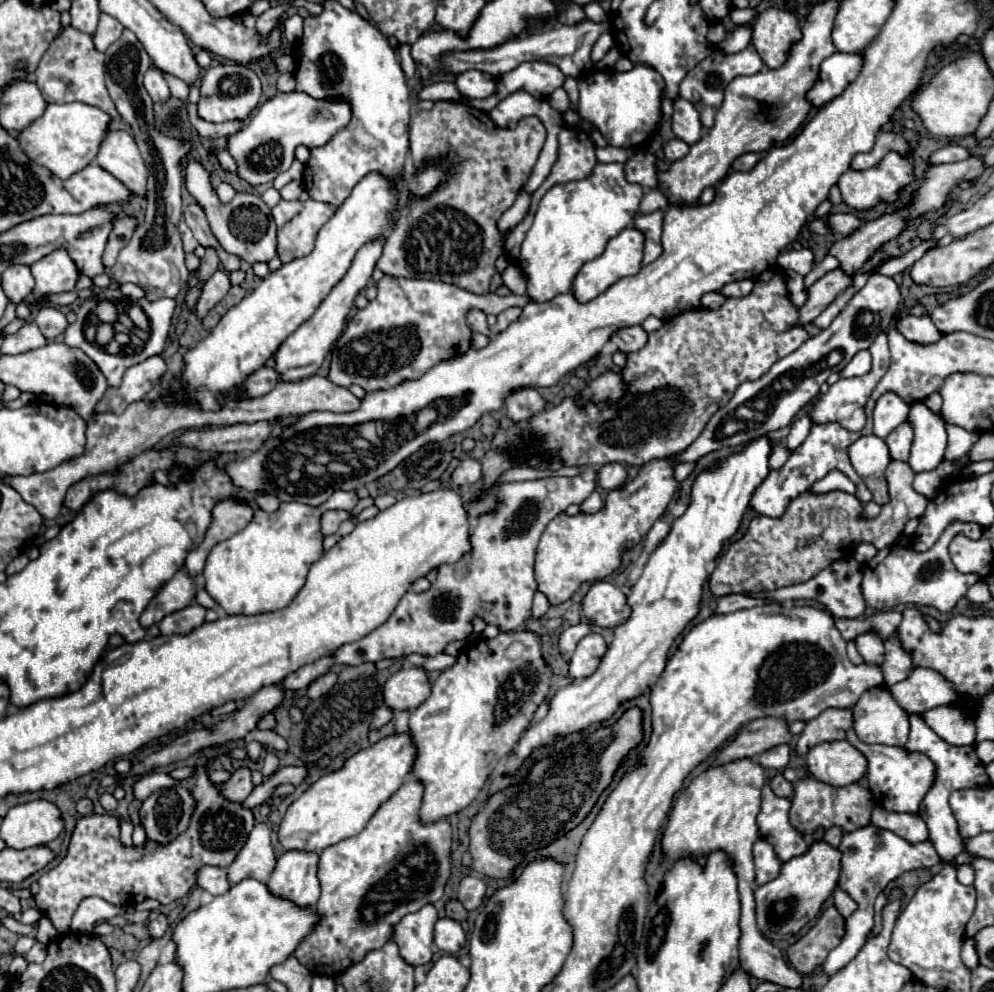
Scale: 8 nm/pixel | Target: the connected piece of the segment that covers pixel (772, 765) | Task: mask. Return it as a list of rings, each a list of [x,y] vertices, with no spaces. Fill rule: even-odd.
[[[776,745],[774,749],[768,749],[766,753],[758,755],[758,763],[764,769],[784,769],[788,765],[788,755],[790,747],[788,745]]]

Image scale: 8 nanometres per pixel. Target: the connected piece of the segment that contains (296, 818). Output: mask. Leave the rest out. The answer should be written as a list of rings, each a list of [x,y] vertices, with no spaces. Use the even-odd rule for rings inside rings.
[[[390,735],[376,745],[358,751],[342,769],[320,777],[308,791],[304,791],[286,811],[278,829],[278,843],[284,851],[322,851],[338,841],[358,835],[376,809],[402,785],[414,765],[416,749],[410,735]]]

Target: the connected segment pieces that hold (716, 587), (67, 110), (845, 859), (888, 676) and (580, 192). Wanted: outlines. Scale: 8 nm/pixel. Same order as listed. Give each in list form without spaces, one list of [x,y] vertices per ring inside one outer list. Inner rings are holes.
[[[892,459],[886,471],[890,501],[872,521],[862,519],[860,501],[854,495],[842,491],[832,491],[826,495],[814,495],[808,491],[796,497],[788,505],[786,513],[778,519],[764,515],[754,517],[746,535],[728,547],[726,555],[718,561],[716,569],[712,571],[708,579],[712,595],[724,597],[730,593],[744,591],[774,591],[780,587],[804,583],[818,575],[818,571],[826,569],[832,561],[850,557],[858,543],[872,543],[876,549],[894,545],[902,535],[904,525],[926,511],[928,499],[914,491],[914,471],[908,463]],[[826,511],[828,517],[824,517]]]
[[[50,103],[42,117],[18,133],[18,143],[34,163],[50,169],[50,173],[54,173],[58,179],[68,179],[94,161],[108,123],[110,115],[98,107],[86,103]]]
[[[866,825],[862,829],[856,829],[852,833],[844,833],[842,843],[838,847],[842,853],[842,873],[838,885],[858,903],[858,909],[846,919],[846,935],[838,947],[834,947],[826,961],[822,963],[824,973],[834,975],[838,969],[842,969],[856,953],[858,949],[866,943],[872,927],[874,927],[874,899],[878,897],[880,891],[886,889],[890,881],[894,881],[898,875],[910,869],[920,869],[920,867],[936,867],[940,863],[940,857],[930,841],[922,843],[908,843],[906,839],[898,837],[892,831],[878,829],[874,825]]]
[[[898,635],[890,637],[886,643],[886,659],[882,663],[882,673],[884,673],[884,681],[886,685],[894,685],[902,679],[906,679],[910,675],[910,671],[914,669],[910,655],[902,649]]]
[[[598,163],[590,177],[554,185],[542,197],[534,223],[520,247],[518,267],[526,277],[526,293],[536,303],[568,293],[580,267],[602,255],[606,243],[632,225],[642,195],[640,185],[626,181],[622,163]]]

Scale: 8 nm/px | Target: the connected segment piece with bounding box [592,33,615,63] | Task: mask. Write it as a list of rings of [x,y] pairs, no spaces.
[[[602,33],[602,37],[594,43],[594,49],[592,49],[592,61],[600,61],[606,53],[615,45],[615,40],[609,33]]]

